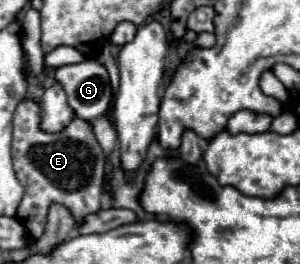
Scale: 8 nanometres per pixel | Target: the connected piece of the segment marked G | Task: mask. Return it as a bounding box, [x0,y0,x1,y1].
[56,59,112,121]

